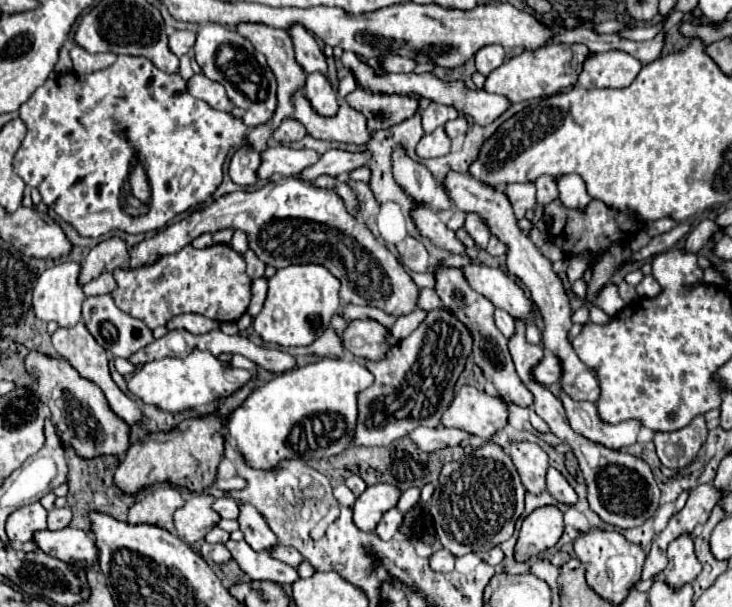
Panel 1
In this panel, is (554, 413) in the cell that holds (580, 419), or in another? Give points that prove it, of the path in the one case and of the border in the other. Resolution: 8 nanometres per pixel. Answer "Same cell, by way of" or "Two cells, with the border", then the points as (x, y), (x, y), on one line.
Two cells, with the border (560, 398), (565, 407), (567, 418), (571, 423), (571, 428), (574, 428), (575, 432), (583, 434), (589, 440), (602, 444), (607, 448), (624, 450)

